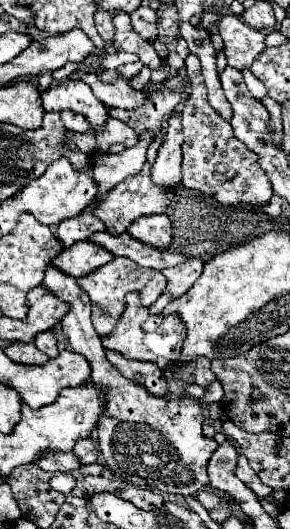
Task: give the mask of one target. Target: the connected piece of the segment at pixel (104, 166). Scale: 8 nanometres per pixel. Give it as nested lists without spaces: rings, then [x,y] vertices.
[[[143,133],[137,145],[127,147],[117,155],[109,153],[95,155],[95,173],[97,173],[95,179],[99,179],[99,193],[105,193],[117,183],[125,181],[127,177],[139,173],[145,163],[145,153],[149,143],[151,143],[151,133]]]

